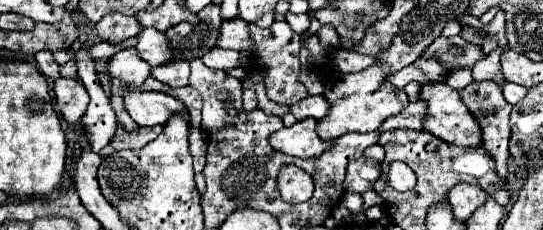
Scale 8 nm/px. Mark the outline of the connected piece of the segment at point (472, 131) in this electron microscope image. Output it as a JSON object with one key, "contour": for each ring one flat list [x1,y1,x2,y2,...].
{"contour":[[445,83,423,85,419,99,427,103,423,129,431,135,461,147,479,147,481,133,479,123,471,117,469,109,459,101,455,89]]}

